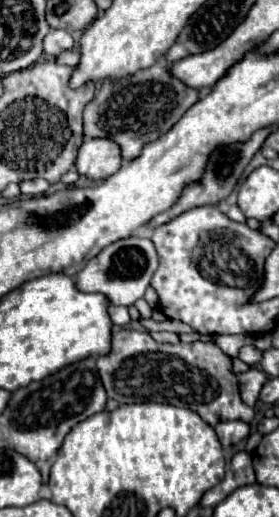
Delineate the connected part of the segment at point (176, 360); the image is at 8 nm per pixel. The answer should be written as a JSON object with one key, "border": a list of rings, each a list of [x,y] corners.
{"border":[[[117,330],[113,332],[111,352],[97,358],[97,370],[109,398],[115,398],[119,404],[173,404],[197,412],[211,426],[217,420],[253,420],[253,408],[245,406],[239,396],[239,382],[231,370],[231,358],[213,342],[157,344],[147,332]]]}

